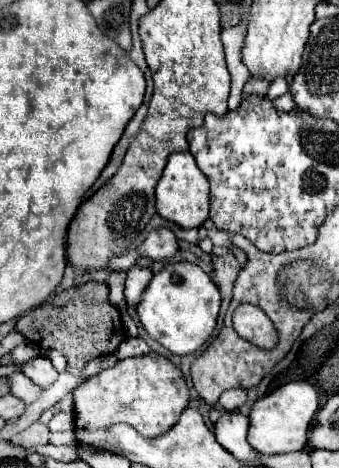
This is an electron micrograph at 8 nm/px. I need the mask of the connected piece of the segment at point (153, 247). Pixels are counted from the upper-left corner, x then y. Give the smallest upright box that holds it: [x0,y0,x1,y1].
[137,228,179,262]

